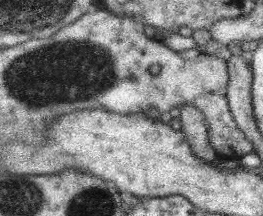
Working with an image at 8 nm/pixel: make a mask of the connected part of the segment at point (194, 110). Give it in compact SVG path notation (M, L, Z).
M186 104L181 107L181 129L194 151L194 155L200 157L202 161L212 162L217 156L216 149L212 147L208 132L210 132L210 123L206 116L194 105Z

